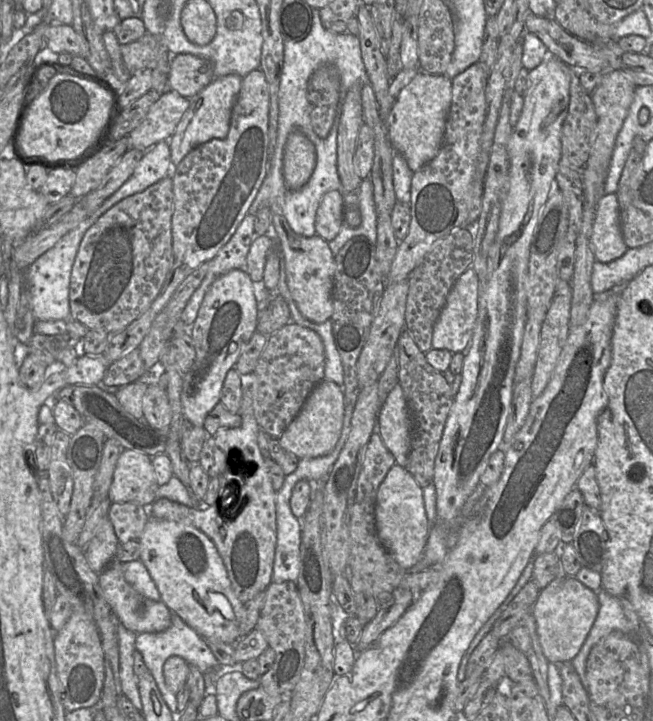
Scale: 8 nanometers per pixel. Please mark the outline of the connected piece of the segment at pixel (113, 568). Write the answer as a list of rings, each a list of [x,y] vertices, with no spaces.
[[[116,558],[99,573],[99,584],[114,616],[126,629],[137,634],[162,632],[172,623],[172,611],[162,602],[154,601],[138,593],[124,577],[123,563]]]

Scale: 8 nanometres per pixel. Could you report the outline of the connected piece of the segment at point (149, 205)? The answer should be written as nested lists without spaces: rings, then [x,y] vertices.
[[[170,174],[144,191],[115,204],[87,230],[80,243],[71,273],[70,318],[81,322],[89,329],[104,329],[109,334],[115,334],[144,314],[159,294],[175,261],[173,213],[173,177]]]

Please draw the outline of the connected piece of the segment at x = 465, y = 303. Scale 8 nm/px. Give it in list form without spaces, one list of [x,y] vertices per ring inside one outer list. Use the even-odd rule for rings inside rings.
[[[474,269],[462,273],[450,290],[446,303],[433,327],[432,347],[449,350],[452,353],[465,353],[474,331],[479,302],[479,278]]]

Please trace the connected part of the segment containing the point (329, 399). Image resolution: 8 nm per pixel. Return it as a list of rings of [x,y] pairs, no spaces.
[[[323,379],[312,390],[298,416],[279,438],[281,446],[299,459],[329,454],[340,438],[345,408],[344,393],[340,386],[333,381]]]

